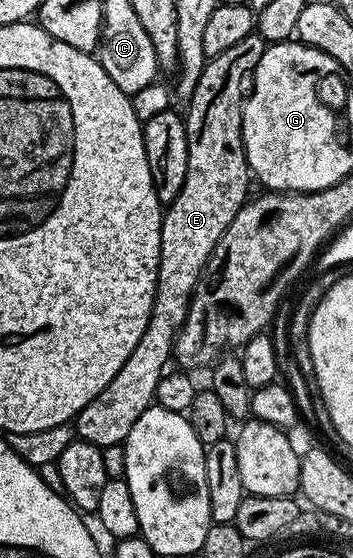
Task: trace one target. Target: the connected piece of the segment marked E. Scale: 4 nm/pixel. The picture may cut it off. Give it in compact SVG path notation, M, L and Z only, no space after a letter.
M253 32L246 36L246 40L238 40L238 44L233 44L232 47L226 48L226 52L218 52L218 56L214 56L205 61L202 76L198 76L198 88L194 88L192 98L186 102L186 108L188 108L188 114L186 113L186 117L184 118L186 144L188 145L186 180L182 183L182 192L178 192L178 196L174 196L174 200L167 203L166 209L163 211L160 220L160 267L156 273L156 295L154 296L154 304L152 305L152 315L148 321L146 332L142 332L142 340L138 340L138 344L134 344L134 352L130 352L126 364L122 364L122 368L118 368L118 376L114 376L114 380L110 380L110 384L106 384L106 388L102 392L98 392L98 396L94 396L94 400L90 400L90 404L86 404L86 408L82 408L82 412L76 414L74 419L74 427L76 426L75 437L79 439L79 441L89 442L101 448L121 445L130 436L130 428L134 428L138 416L142 416L142 412L146 412L149 406L153 405L156 389L158 388L158 380L166 373L170 363L173 361L176 334L184 327L184 321L188 315L188 305L192 302L192 293L196 290L196 282L199 280L200 274L203 272L204 266L208 262L208 258L214 252L218 240L222 240L226 228L230 228L234 216L238 216L238 212L250 198L250 193L248 194L248 178L250 182L250 171L248 169L248 157L244 151L244 137L242 136L242 116L244 115L242 107L244 99L252 84L252 74L256 71L258 60L262 60L265 49L266 43L264 39L260 37L259 33Z

